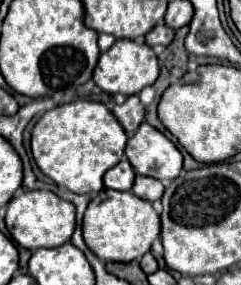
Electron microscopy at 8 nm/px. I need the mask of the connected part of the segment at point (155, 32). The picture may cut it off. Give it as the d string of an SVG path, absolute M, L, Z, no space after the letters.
M159 22L159 24L145 36L145 42L147 42L149 46L153 46L151 48L153 48L156 54L159 54L166 48L165 46L169 46L169 44L173 42L173 36L175 36L175 32L173 32L165 22Z

